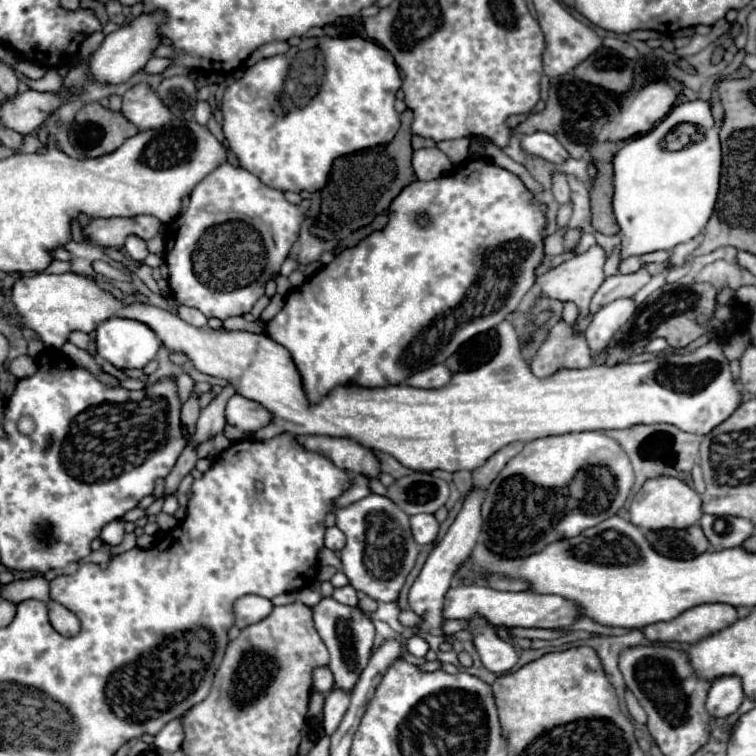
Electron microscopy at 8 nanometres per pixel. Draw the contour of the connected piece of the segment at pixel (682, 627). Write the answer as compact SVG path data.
M709 603L701 607L691 607L683 611L677 619L643 627L643 635L649 641L697 643L699 639L729 627L737 619L739 617L735 607L729 607L727 603Z

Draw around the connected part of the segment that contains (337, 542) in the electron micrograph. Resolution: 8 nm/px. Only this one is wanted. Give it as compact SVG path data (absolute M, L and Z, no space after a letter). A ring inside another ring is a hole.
M329 527L325 531L325 547L333 549L333 551L341 551L345 547L345 535L343 535L343 531L339 531L337 527Z

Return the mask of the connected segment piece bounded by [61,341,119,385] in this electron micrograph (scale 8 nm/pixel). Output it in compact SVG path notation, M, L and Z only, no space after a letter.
M65 343L63 347L61 347L61 351L75 363L75 365L81 365L81 367L87 367L93 375L97 375L103 383L109 383L109 385L119 385L117 383L117 379L115 377L111 377L109 373L105 373L101 367L99 367L99 363L97 363L97 359L93 359L87 351L83 351L83 349L79 349L79 347L75 347L73 343Z

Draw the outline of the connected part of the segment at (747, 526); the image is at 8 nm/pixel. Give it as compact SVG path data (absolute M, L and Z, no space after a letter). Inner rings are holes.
M703 515L699 525L715 551L739 547L747 537L751 537L755 533L753 523L747 519L741 519L741 517Z

